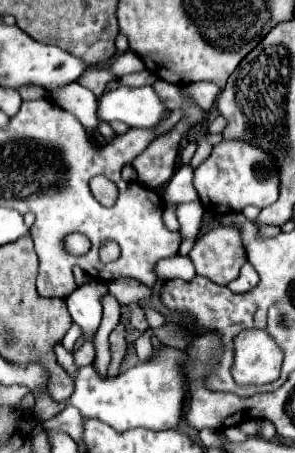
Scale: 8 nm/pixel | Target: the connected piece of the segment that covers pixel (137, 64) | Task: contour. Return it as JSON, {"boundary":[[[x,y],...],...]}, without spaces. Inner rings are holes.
{"boundary":[[[127,50],[125,54],[119,54],[115,58],[115,62],[111,62],[111,72],[115,76],[125,76],[125,74],[133,74],[133,72],[141,72],[145,70],[145,64],[143,60],[133,52],[133,50]]]}

